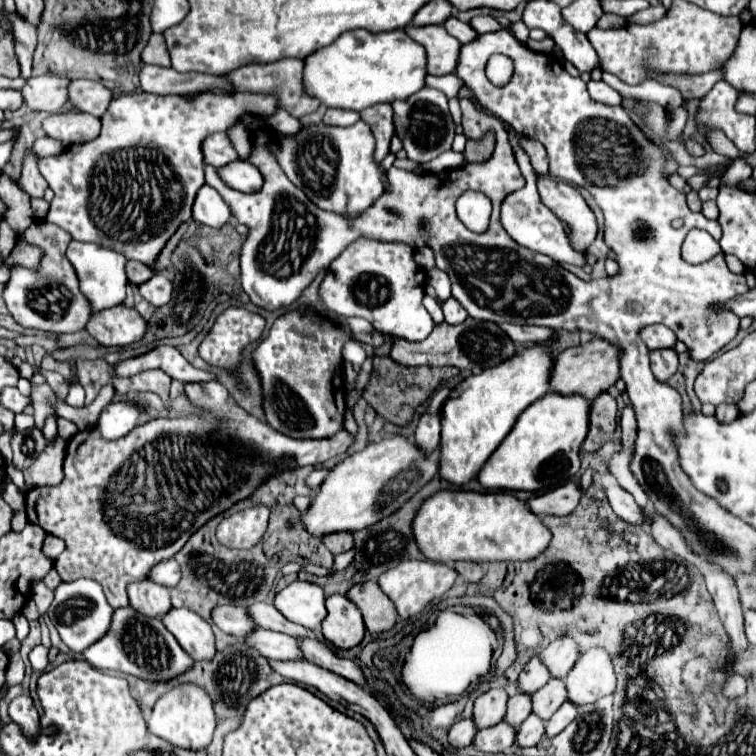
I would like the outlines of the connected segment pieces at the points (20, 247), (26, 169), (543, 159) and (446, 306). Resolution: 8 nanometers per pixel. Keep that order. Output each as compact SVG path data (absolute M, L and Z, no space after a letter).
M17 239L15 247L11 249L11 253L5 259L5 265L9 269L13 269L13 267L37 269L37 263L41 263L41 249L33 247L31 243L21 243L21 239Z
M31 151L27 153L27 157L23 161L23 173L17 179L17 183L19 183L19 187L29 193L31 199L43 197L48 188L47 182L41 177L41 173L37 169L37 157Z
M521 137L521 145L523 149L527 151L527 155L531 157L531 165L533 169L539 173L539 175L547 175L547 167L549 167L549 159L547 159L547 151L545 147L539 143L539 141L533 141L533 139L527 139L527 137Z
M453 297L443 303L443 315L445 315L445 323L449 325L457 325L467 319L467 311Z

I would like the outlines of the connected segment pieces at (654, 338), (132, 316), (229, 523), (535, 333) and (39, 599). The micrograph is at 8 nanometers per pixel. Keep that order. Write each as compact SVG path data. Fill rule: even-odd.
M649 325L641 331L641 339L645 341L645 345L653 351L653 349L673 349L677 343L677 337L671 329L663 327L663 325Z
M117 305L113 309L93 315L85 329L103 347L127 347L143 339L147 323L135 309Z
M263 505L245 509L243 513L231 515L221 521L221 525L217 527L217 539L229 549L251 549L263 539L267 519L269 509Z
M501 323L499 325L509 339L517 345L533 345L533 343L547 343L551 339L551 329L547 327L535 327L535 325L513 325L513 323Z
M43 581L41 583L33 583L31 585L31 599L35 601L37 611L43 615L47 611L47 607L51 605L51 601L53 601L53 591L49 591Z

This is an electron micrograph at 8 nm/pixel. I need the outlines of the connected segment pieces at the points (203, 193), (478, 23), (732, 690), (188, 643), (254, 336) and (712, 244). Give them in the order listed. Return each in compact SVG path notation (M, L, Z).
M203 185L195 197L193 205L193 219L209 225L213 229L221 229L231 219L229 205L223 201L223 197L209 185Z
M475 17L473 21L471 21L471 25L475 27L475 31L477 33L489 33L489 31L497 31L497 29L507 29L505 25L501 25L501 23L497 23L497 19L493 19L493 17Z
M729 675L727 683L725 683L725 695L729 699L735 699L743 693L745 693L745 679L741 675Z
M173 607L159 619L193 659L211 659L215 655L215 637L211 627L197 613Z
M229 307L217 317L213 329L201 343L199 353L207 363L231 369L239 363L241 349L257 341L263 329L265 319L261 315L251 313L245 307Z
M691 229L683 241L683 259L687 263L703 263L709 261L713 255L721 253L719 243L701 229Z

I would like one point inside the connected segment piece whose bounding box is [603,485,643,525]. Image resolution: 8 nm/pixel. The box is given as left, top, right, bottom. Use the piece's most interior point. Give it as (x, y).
(624, 505)

